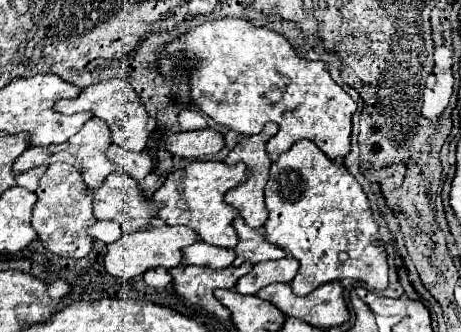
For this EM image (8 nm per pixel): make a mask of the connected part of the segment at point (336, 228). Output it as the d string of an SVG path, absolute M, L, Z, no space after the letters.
M301 139L275 159L265 185L265 207L269 211L269 217L263 225L265 239L285 249L299 261L301 267L291 281L295 295L309 295L319 285L339 279L357 279L369 283L373 289L383 291L387 287L387 255L379 241L377 223L373 221L367 195L363 193L357 179L341 163L329 161L323 151L317 151L315 155L315 151L317 145L313 141Z

